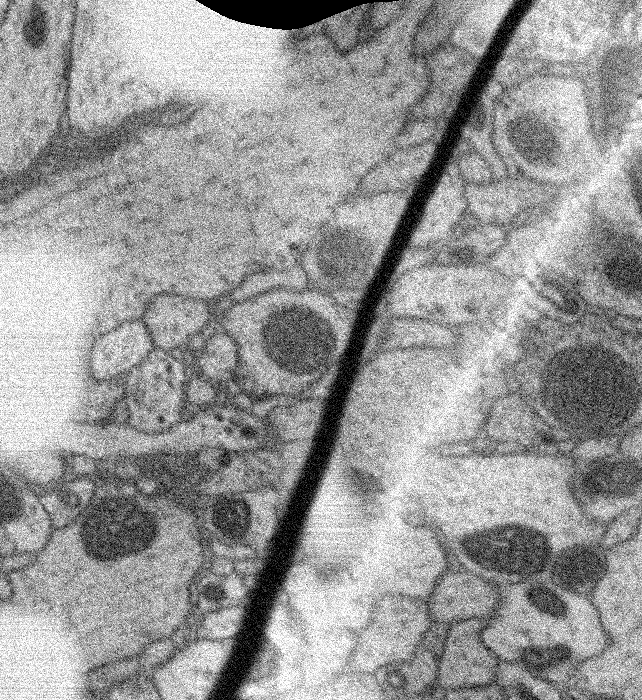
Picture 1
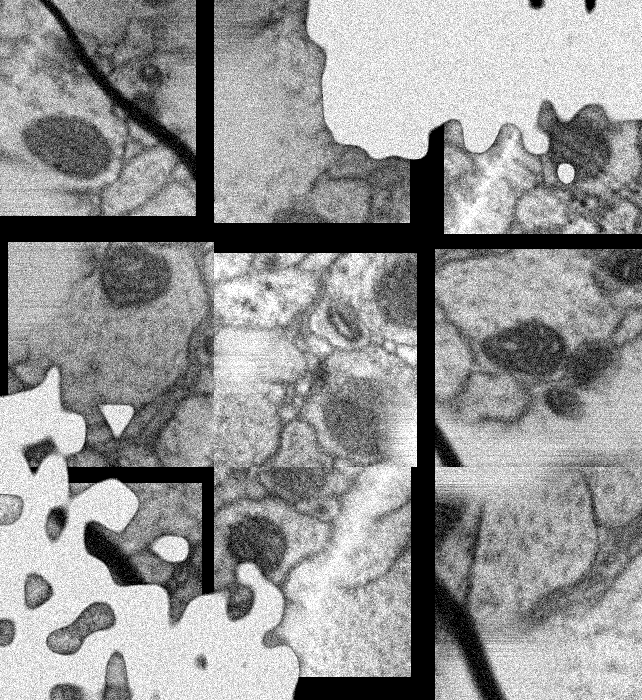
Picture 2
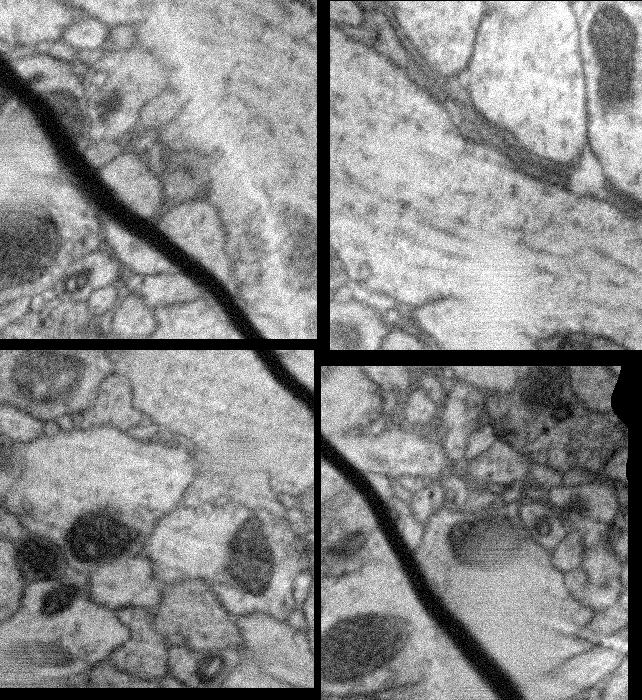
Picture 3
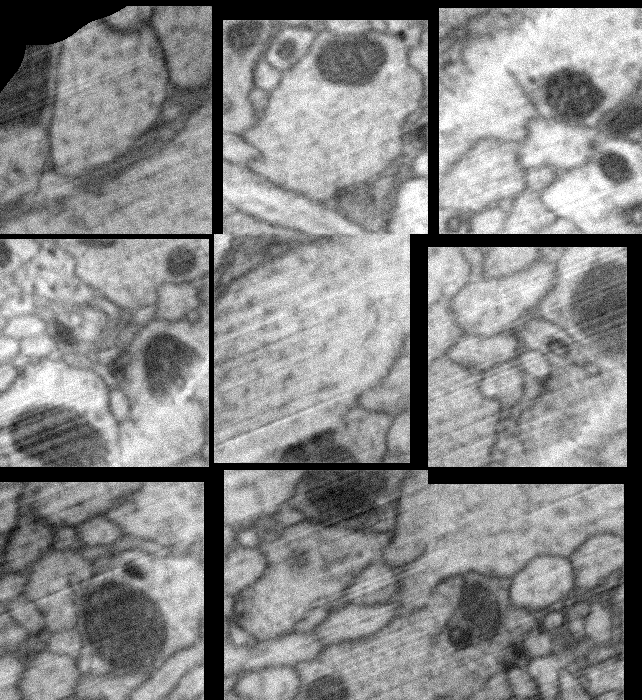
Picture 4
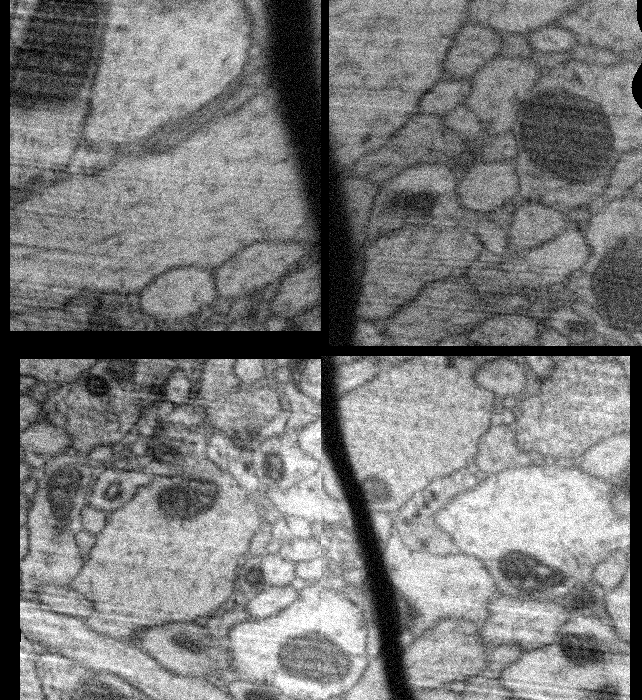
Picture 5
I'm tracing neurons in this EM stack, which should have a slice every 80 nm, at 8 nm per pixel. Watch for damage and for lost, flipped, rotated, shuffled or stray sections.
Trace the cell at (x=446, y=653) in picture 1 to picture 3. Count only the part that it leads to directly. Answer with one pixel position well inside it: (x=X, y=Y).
(x=144, y=655)

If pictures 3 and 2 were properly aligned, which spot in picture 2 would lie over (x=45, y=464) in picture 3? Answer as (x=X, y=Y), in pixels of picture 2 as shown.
(x=596, y=272)

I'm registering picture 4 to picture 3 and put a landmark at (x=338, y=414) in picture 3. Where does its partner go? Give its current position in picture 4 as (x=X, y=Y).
(x=270, y=618)

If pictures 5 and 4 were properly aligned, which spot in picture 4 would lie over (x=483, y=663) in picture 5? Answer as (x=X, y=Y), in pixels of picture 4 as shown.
(x=539, y=183)

